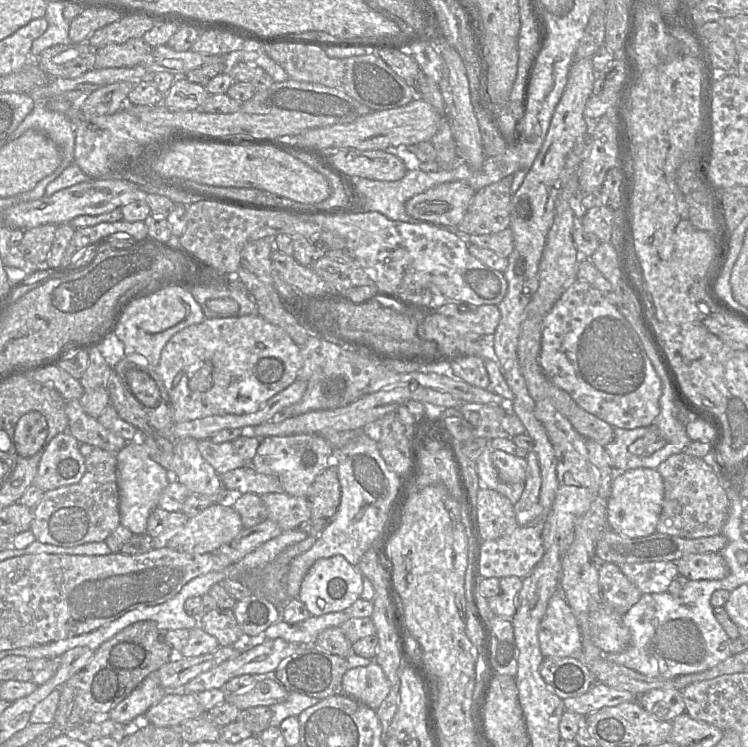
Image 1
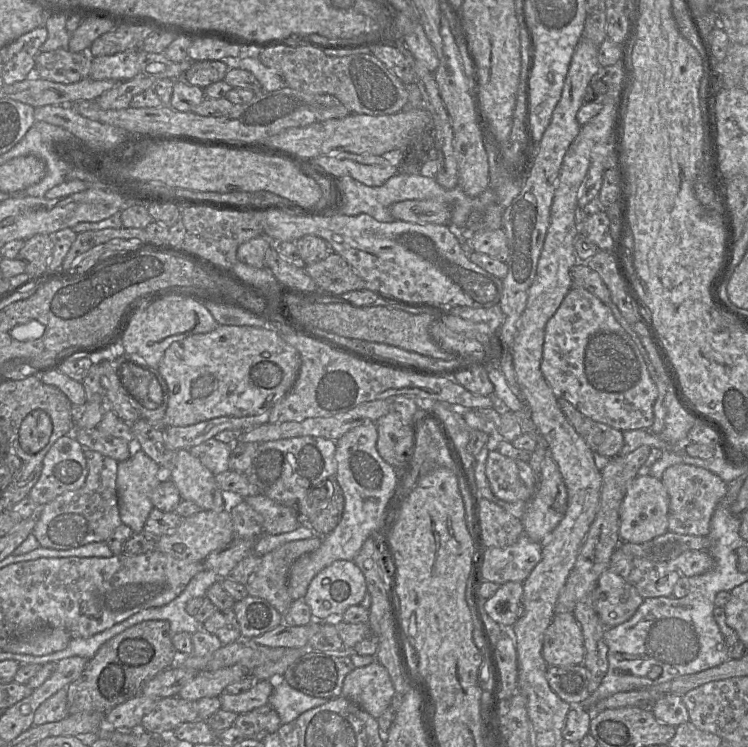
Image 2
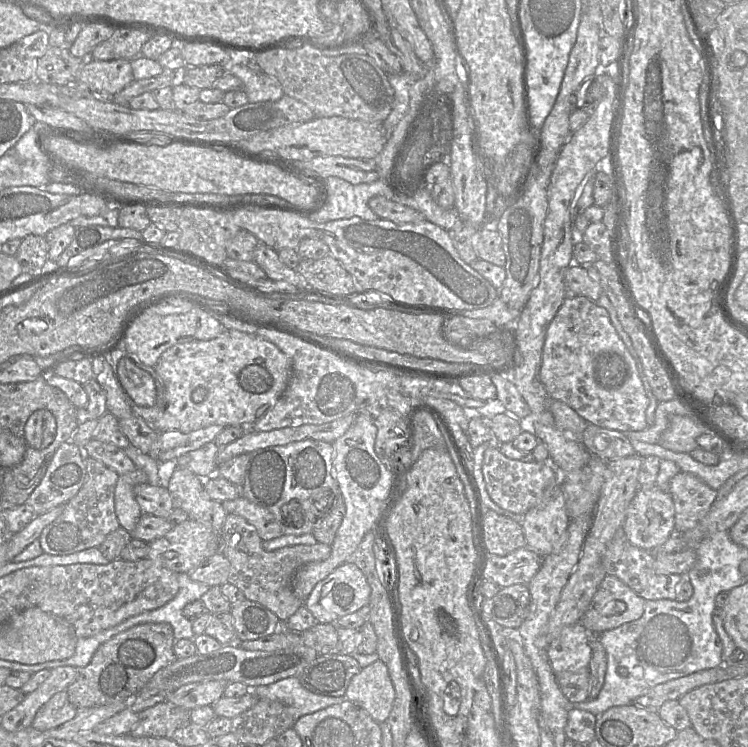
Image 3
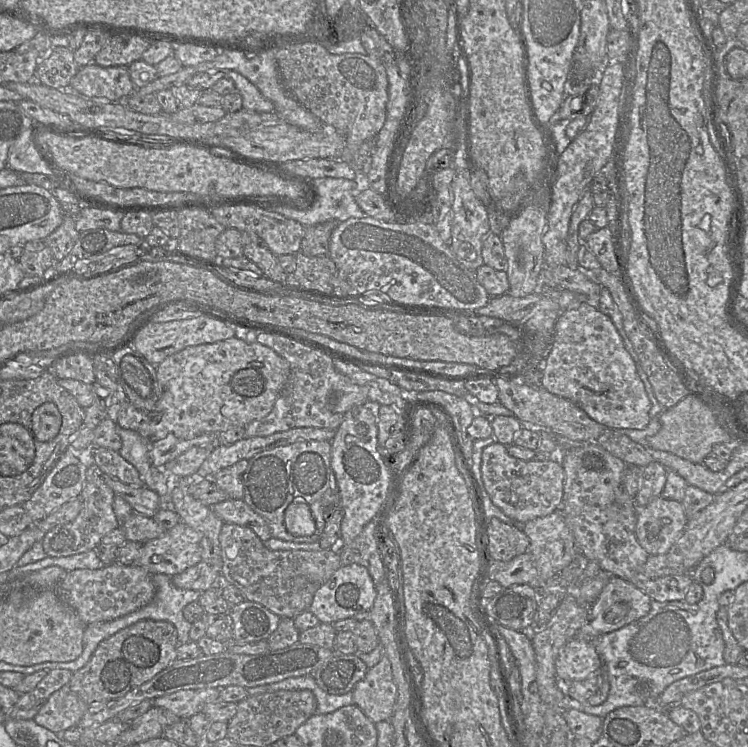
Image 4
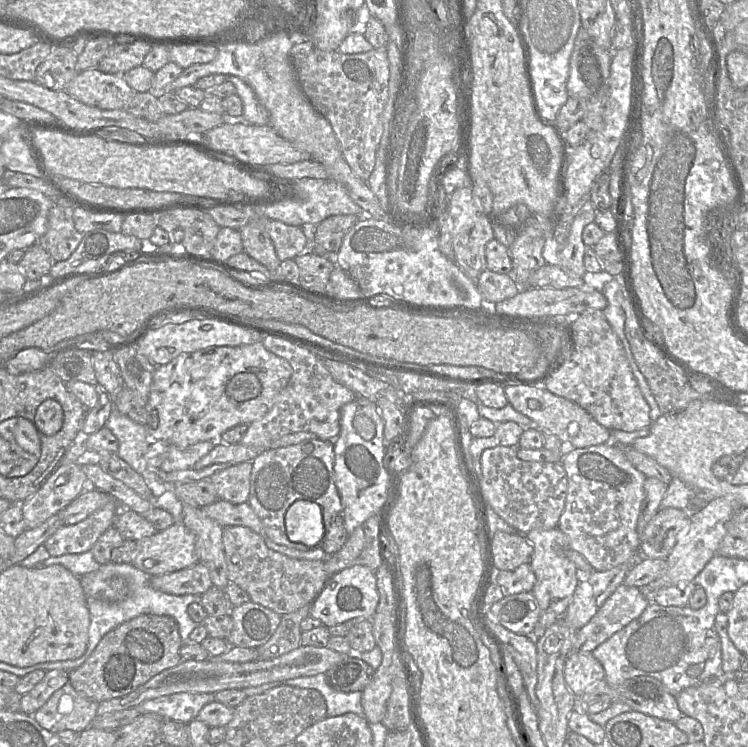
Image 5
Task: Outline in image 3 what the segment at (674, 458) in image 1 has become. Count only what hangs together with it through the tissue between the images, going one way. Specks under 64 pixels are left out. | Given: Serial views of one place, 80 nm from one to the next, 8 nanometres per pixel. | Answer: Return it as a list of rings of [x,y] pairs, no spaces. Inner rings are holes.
[[[680,471],[670,481],[669,493],[675,508],[675,532],[685,533],[695,528],[708,514],[717,491],[693,474]]]

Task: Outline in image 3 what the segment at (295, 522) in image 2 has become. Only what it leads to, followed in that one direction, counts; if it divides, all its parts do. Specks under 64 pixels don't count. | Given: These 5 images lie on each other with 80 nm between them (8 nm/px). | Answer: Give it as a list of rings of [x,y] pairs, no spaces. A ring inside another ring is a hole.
[[[243,496],[234,500],[226,500],[222,505],[227,514],[235,514],[243,517],[253,525],[261,540],[271,540],[283,535],[280,524],[266,509],[250,502]]]

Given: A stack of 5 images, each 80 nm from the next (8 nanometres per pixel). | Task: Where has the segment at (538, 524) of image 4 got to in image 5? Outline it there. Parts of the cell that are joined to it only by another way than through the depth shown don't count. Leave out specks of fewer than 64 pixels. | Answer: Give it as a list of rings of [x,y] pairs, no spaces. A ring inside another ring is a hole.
[[[558,527],[549,530],[531,530],[526,533],[526,538],[532,543],[534,548],[529,565],[536,577],[536,582],[531,592],[539,606],[539,618],[531,636],[534,639],[538,639],[551,625],[563,618],[582,575],[575,564],[567,558],[568,541]]]

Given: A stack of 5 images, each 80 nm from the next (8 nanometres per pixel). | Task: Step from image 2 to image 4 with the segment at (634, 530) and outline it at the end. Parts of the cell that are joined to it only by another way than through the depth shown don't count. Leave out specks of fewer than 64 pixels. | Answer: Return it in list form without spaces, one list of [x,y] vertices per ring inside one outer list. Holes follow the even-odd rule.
[[[659,496],[638,509],[635,534],[650,556],[665,554],[684,532],[688,520],[680,502]]]

